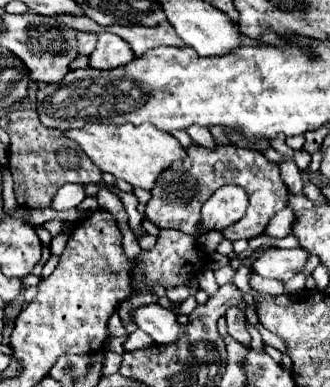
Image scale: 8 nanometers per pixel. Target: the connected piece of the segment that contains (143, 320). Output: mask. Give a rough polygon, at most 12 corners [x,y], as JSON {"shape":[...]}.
{"shape":[[159,304],[135,310],[137,326],[159,346],[183,336],[177,316]]}

